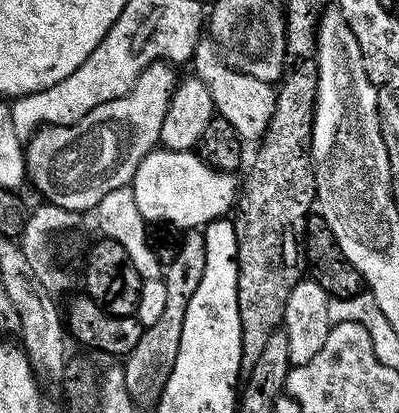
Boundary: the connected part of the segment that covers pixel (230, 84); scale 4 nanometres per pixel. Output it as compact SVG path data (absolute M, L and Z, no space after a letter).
M206 37L199 38L195 45L193 65L193 78L204 81L214 102L215 112L221 119L228 121L228 125L232 125L232 129L236 129L238 138L243 141L261 140L262 136L266 134L266 124L270 123L274 112L275 88L269 83L256 81L254 77L248 77L227 66L215 51L214 44Z

